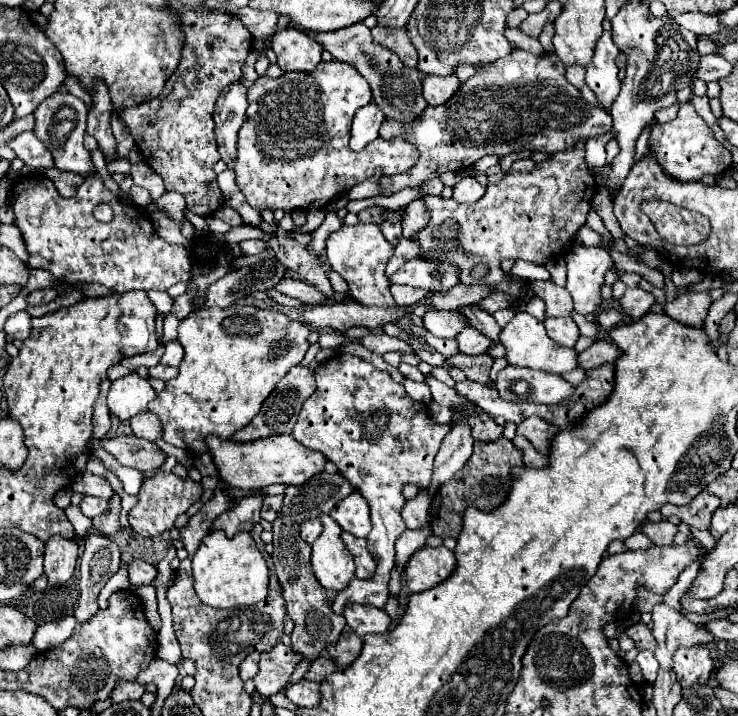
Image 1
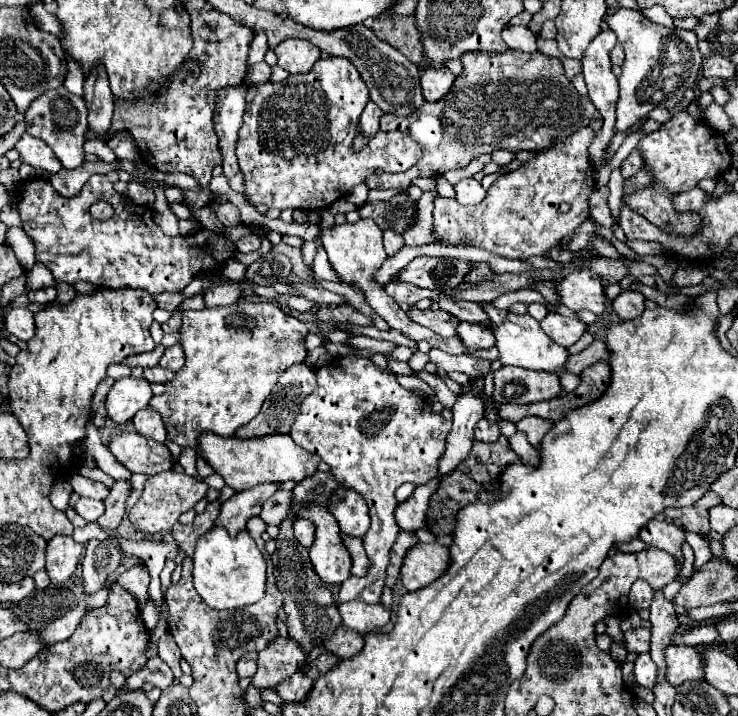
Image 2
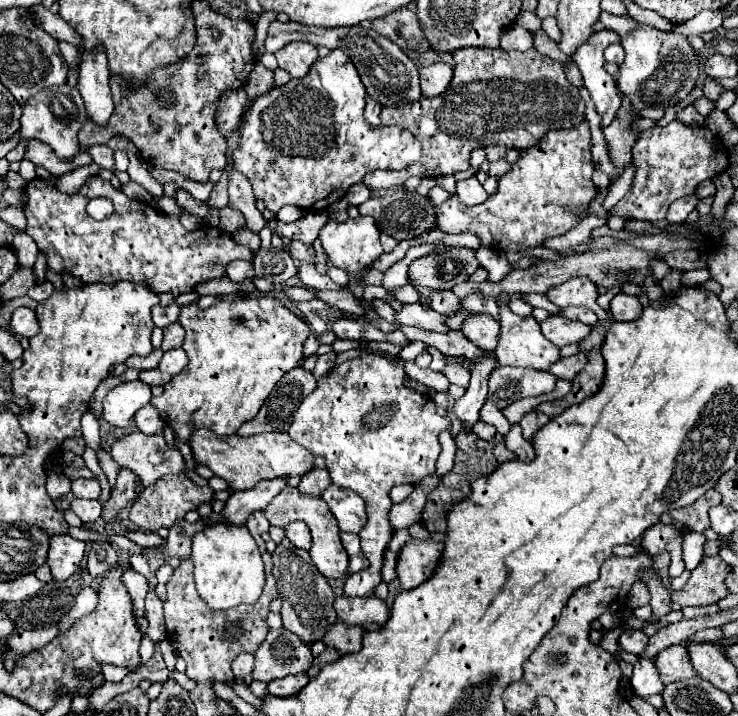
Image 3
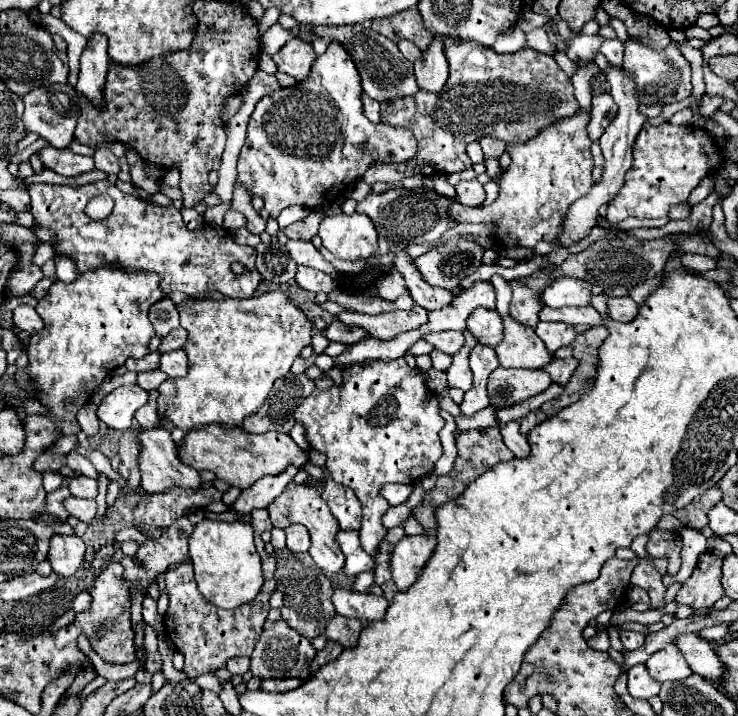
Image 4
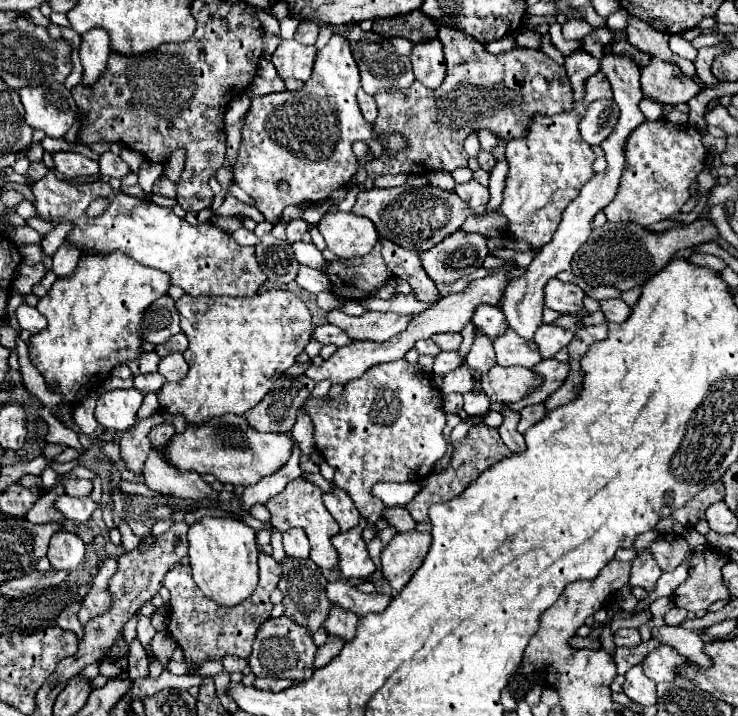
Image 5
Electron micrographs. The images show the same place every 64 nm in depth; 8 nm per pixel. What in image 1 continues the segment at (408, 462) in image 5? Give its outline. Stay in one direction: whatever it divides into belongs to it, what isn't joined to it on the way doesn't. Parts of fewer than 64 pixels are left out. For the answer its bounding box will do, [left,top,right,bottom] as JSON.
[292,354,452,614]

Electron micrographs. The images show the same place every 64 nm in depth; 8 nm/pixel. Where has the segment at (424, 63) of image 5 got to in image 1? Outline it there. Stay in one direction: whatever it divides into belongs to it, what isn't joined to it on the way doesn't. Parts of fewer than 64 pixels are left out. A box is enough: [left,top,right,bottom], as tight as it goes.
[424,76,460,106]

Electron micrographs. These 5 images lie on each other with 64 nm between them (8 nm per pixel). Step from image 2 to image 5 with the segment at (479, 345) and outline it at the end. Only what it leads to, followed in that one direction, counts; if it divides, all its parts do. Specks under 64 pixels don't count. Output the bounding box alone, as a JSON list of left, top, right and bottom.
[472,306,508,340]

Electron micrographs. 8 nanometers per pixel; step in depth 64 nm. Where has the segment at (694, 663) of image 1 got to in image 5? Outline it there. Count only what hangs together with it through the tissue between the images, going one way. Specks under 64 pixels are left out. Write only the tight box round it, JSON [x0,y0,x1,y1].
[642,644,686,682]

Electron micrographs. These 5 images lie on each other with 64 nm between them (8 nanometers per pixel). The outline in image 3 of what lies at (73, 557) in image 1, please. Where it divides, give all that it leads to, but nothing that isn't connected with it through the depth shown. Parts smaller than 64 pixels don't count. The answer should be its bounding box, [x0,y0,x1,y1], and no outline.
[48,534,86,580]

